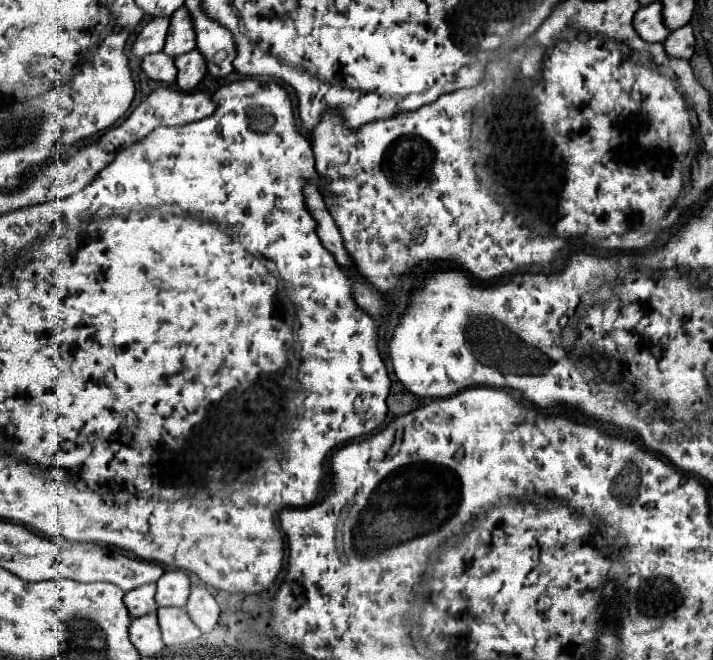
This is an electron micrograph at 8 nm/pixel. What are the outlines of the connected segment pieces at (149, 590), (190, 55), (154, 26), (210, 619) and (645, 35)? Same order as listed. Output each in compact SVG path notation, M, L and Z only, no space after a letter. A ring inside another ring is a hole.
M151 582L147 586L139 586L139 588L131 590L131 592L127 592L123 602L125 602L131 618L155 612L157 610L157 604L155 604L155 584Z
M191 50L179 58L175 58L175 66L179 70L177 74L177 86L183 92L191 92L207 74L207 62L203 60L203 54L199 50Z
M167 16L151 18L147 22L147 26L141 30L141 34L137 36L137 40L133 44L133 54L143 58L147 54L161 52L165 46L167 32L169 32L169 18Z
M193 584L187 600L187 612L201 632L211 632L219 618L219 604L213 598L211 590L207 590L205 586Z
M651 2L639 8L633 24L637 34L641 34L641 38L647 42L665 42L669 36L669 28L663 20L663 2Z

